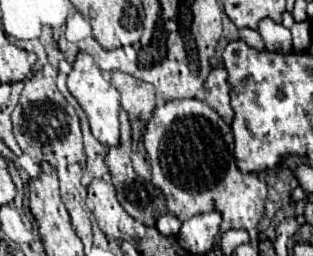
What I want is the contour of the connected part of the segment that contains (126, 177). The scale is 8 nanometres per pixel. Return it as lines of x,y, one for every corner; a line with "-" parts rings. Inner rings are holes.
119,111
119,121
121,121
121,141
117,147
109,147
107,151
107,157
105,157
105,163
111,171
111,181
113,181
113,187
117,189
117,199
119,203
123,205
123,209
133,217
137,219
139,223
145,223
149,227
155,225
155,221
165,215
165,197
161,195
161,191
157,191
151,183
143,181
131,167
131,125
129,125
129,119
125,115
125,111

